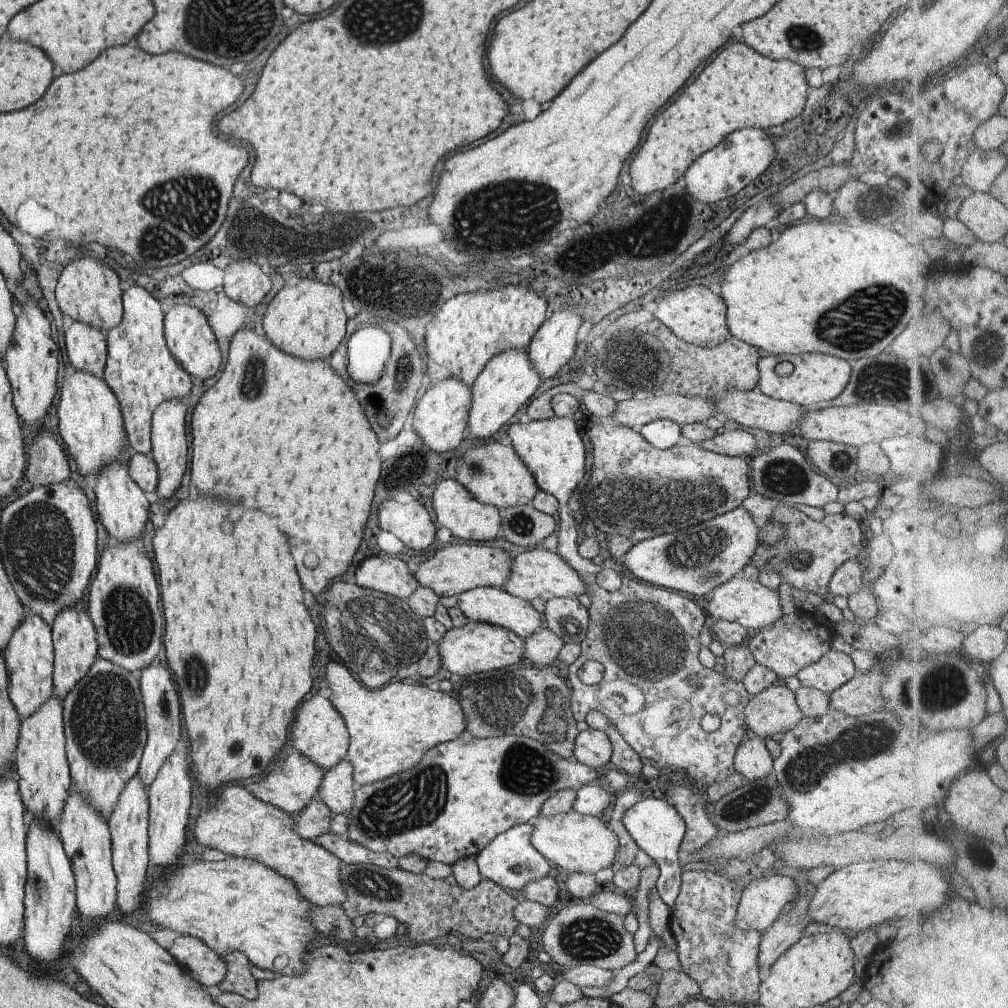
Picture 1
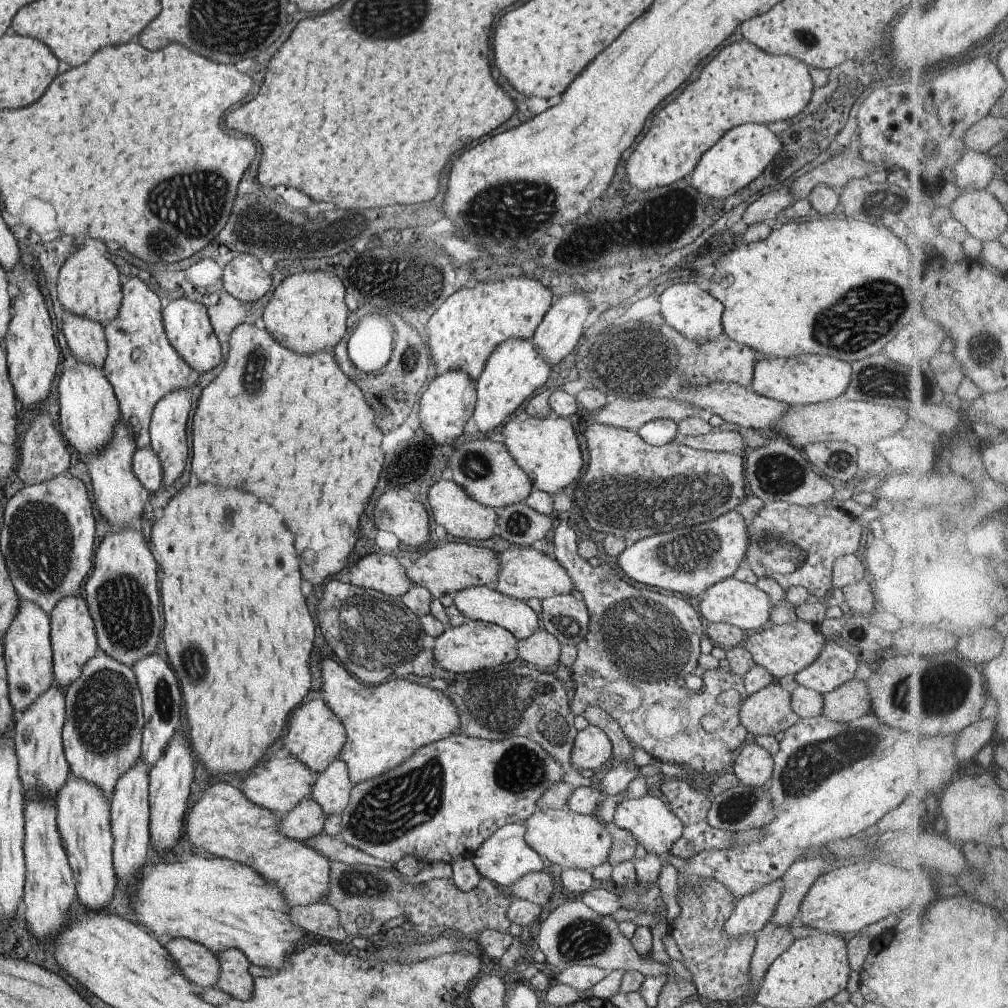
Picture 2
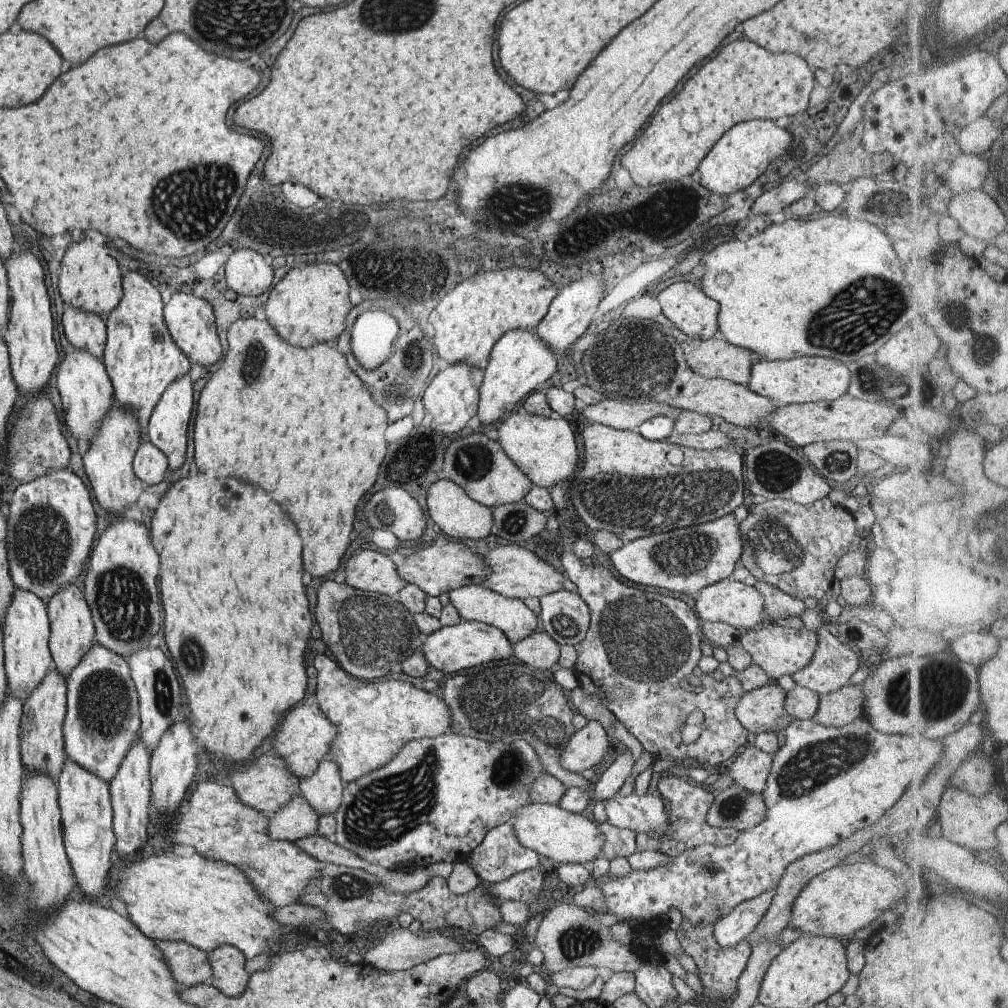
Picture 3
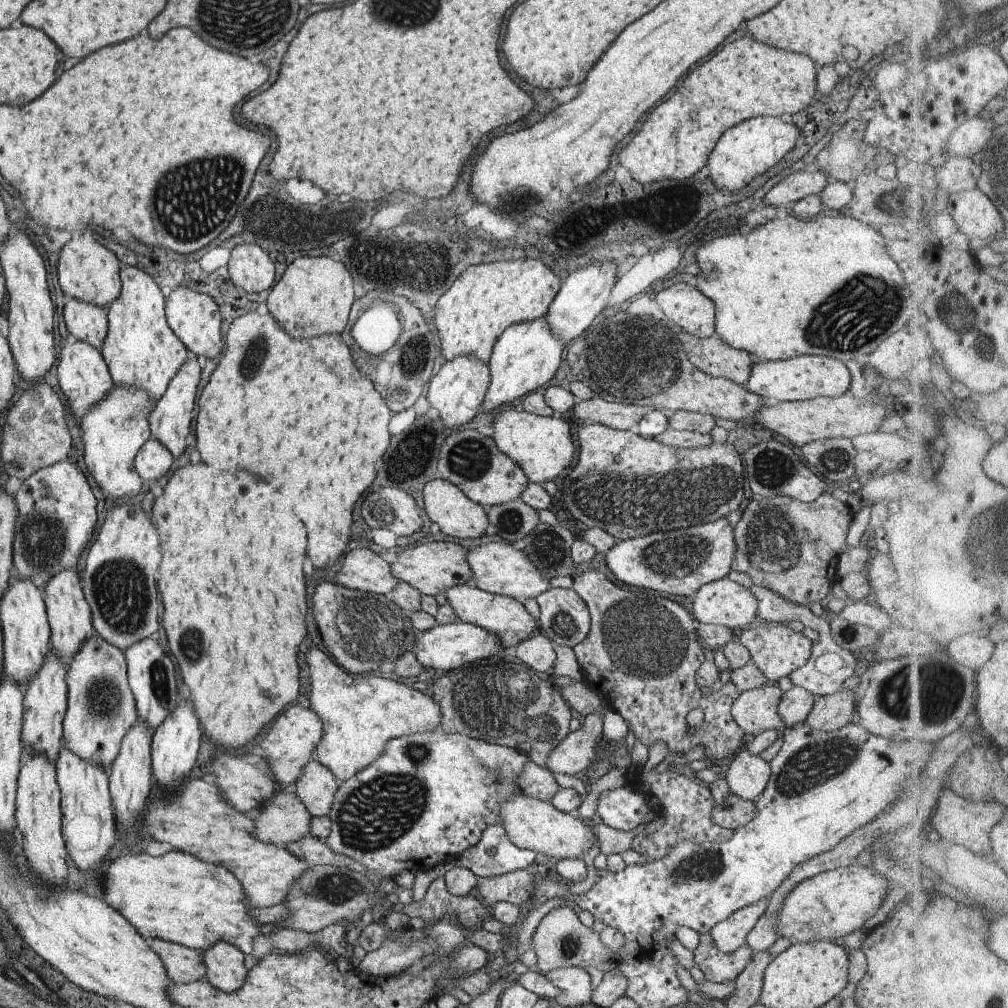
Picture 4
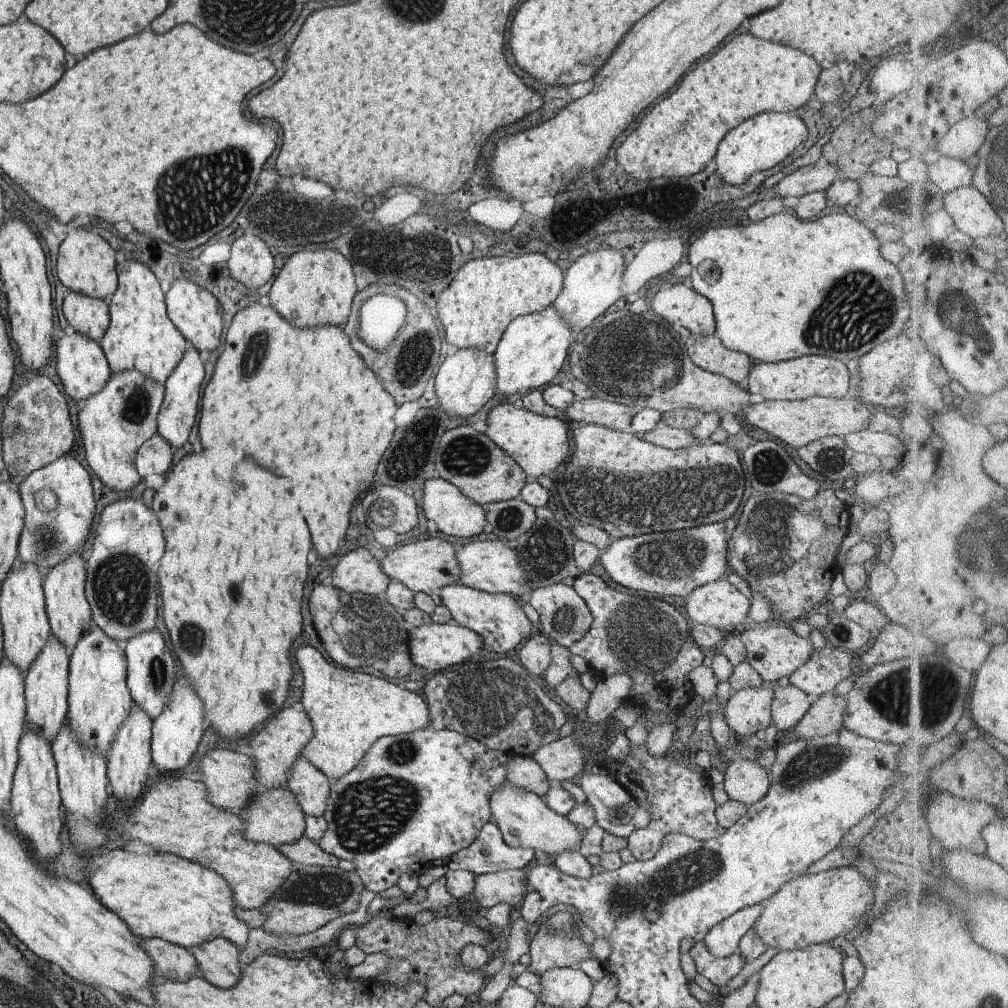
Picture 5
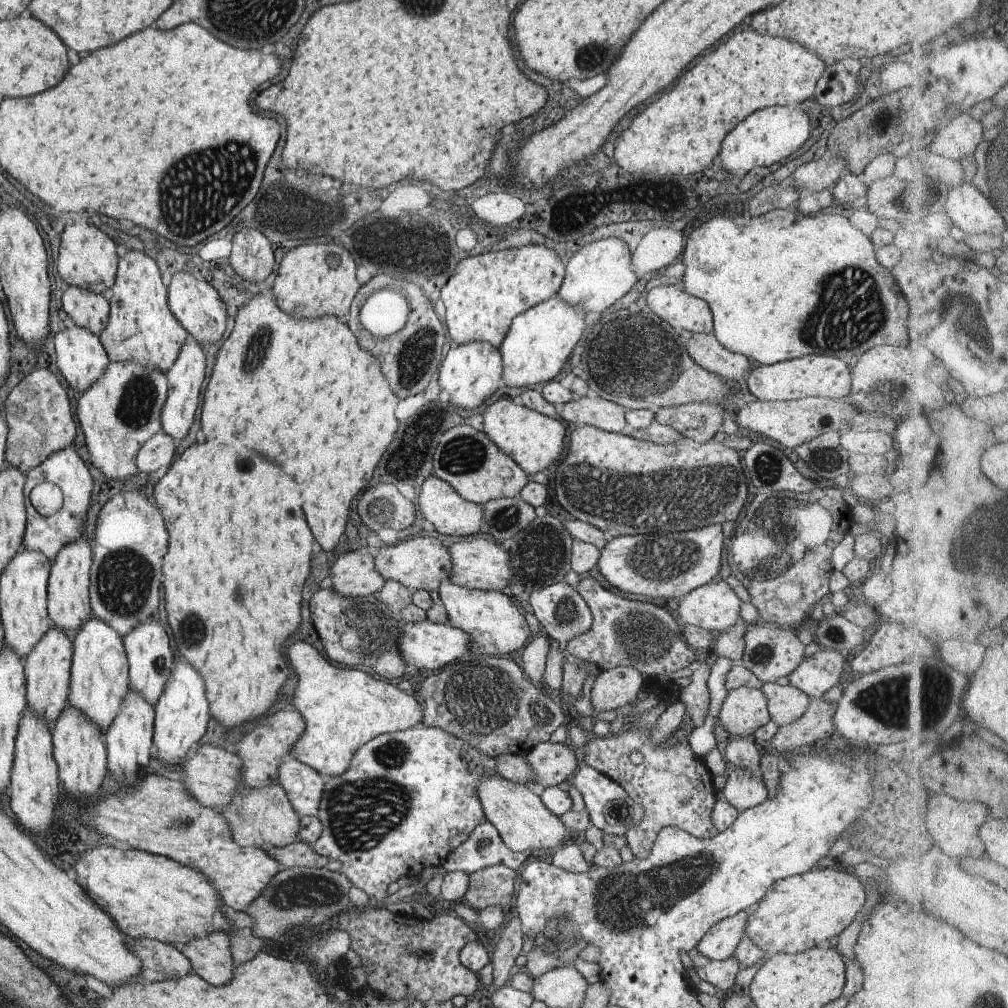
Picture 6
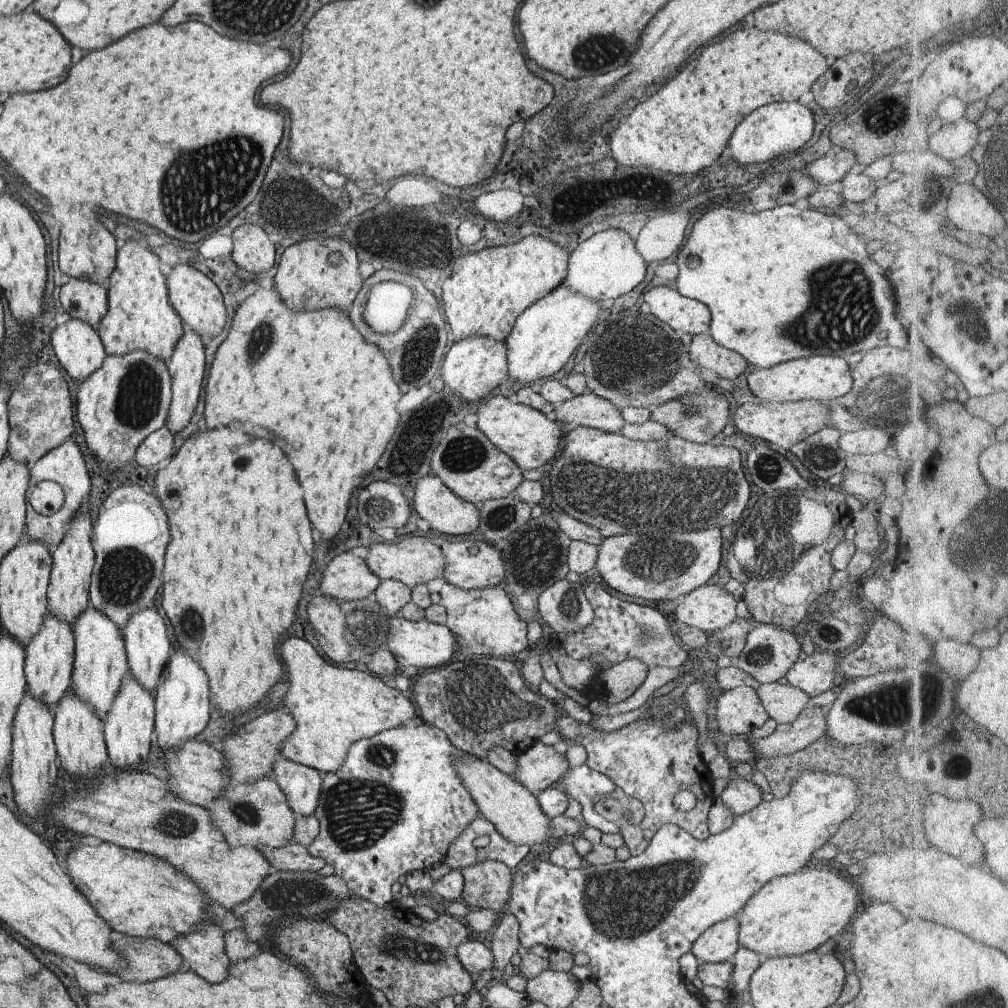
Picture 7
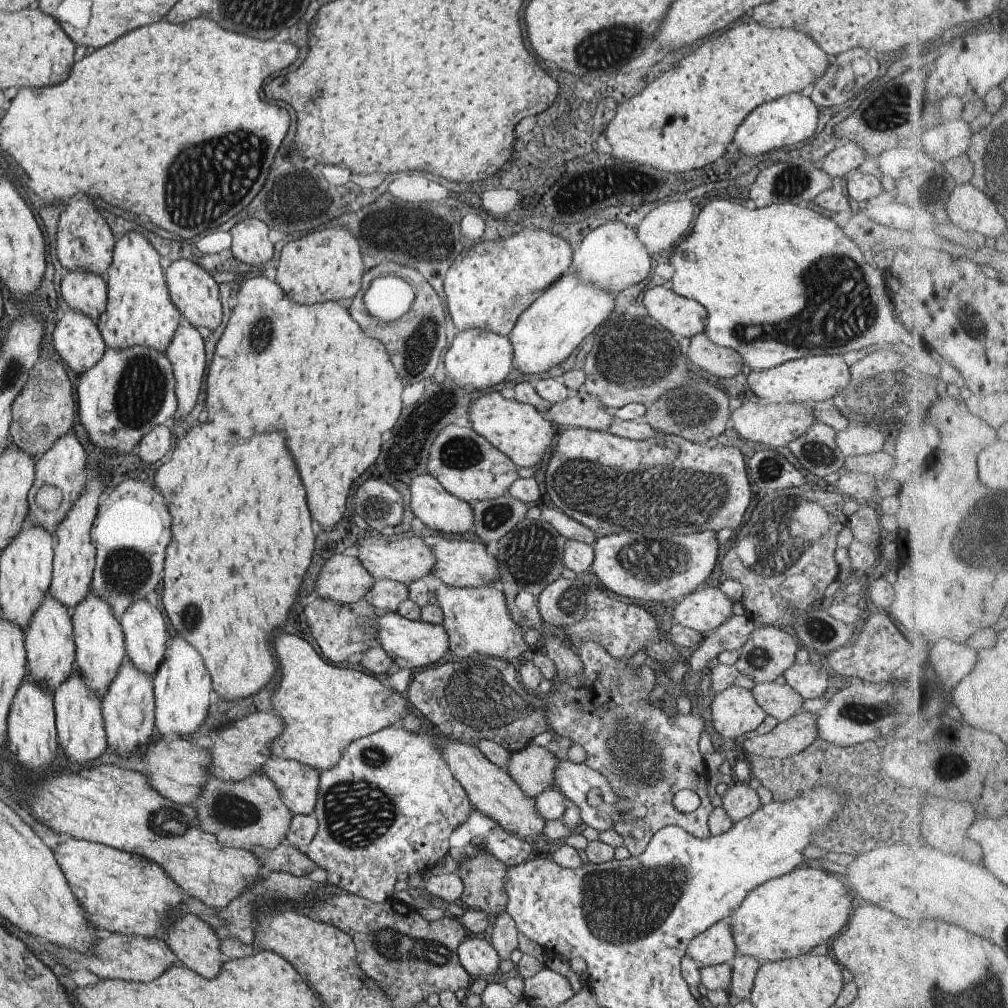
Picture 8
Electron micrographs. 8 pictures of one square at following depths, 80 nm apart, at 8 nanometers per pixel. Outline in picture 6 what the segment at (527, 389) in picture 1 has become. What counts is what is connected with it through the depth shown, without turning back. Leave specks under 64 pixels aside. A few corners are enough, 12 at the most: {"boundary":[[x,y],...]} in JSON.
{"boundary":[[558,294],[514,316],[502,385],[551,381],[585,316]]}

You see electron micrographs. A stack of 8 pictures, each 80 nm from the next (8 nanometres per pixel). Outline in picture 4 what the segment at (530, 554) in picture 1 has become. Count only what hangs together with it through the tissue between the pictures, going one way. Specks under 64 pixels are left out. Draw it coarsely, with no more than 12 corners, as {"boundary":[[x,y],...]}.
{"boundary":[[512,543],[466,552],[470,584],[522,603],[549,579]]}

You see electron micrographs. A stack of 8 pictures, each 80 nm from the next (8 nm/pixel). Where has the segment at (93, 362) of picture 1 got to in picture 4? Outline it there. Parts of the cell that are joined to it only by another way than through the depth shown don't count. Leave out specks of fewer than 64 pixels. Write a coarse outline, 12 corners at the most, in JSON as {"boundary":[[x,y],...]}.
{"boundary":[[65,296],[69,335],[100,350],[106,313]]}

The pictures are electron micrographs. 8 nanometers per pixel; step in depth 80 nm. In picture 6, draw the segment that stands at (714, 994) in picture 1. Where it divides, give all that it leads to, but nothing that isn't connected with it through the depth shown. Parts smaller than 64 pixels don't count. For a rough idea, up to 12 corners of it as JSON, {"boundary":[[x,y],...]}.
{"boundary":[[695,947],[687,953],[700,980],[729,993],[740,964],[733,955],[718,961]]}

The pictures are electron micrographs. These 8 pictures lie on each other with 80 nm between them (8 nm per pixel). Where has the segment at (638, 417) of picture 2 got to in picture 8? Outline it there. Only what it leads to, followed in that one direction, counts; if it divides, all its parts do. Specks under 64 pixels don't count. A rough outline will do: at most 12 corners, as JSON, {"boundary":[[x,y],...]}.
{"boundary":[[580,388],[552,404],[553,424],[607,430],[617,418]]}

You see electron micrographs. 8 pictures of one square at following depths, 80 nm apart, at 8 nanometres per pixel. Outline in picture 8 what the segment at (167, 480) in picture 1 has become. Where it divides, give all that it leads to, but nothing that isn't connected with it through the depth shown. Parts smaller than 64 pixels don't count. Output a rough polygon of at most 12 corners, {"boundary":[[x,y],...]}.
{"boundary":[[181,319],[164,355],[176,407],[168,424],[193,406],[205,376],[203,340]]}

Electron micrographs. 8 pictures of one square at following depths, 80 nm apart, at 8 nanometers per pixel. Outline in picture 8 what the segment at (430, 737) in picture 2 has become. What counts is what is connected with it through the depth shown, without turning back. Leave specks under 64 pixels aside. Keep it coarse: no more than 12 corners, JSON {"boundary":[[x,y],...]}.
{"boundary":[[275,640],[284,731],[271,756],[318,772],[352,740],[401,721],[374,675]]}

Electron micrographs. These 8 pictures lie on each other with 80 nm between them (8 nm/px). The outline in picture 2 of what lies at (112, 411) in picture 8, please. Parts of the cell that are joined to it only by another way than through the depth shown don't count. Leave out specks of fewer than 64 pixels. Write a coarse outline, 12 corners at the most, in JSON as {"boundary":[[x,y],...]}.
{"boundary":[[118,421],[85,459],[95,506],[117,532],[149,499],[131,470],[134,440]]}

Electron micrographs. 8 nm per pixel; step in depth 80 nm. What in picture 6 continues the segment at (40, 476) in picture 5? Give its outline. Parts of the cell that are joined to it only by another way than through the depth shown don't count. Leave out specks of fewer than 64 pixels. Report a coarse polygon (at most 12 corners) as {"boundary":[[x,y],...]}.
{"boundary":[[65,447],[27,471],[26,499],[44,482],[59,487],[55,514],[26,510],[23,550],[53,562],[84,536],[92,481]]}

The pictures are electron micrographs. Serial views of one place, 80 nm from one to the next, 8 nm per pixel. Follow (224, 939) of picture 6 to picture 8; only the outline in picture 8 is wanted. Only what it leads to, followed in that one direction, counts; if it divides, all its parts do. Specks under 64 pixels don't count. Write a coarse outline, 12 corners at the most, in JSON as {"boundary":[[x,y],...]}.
{"boundary":[[191,913],[169,925],[177,964],[206,979],[224,962],[220,940]]}

